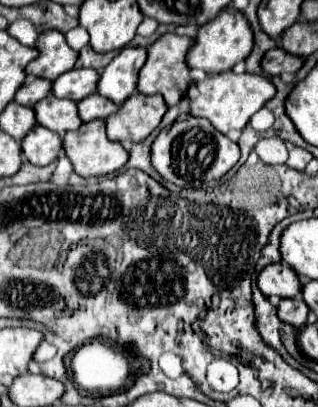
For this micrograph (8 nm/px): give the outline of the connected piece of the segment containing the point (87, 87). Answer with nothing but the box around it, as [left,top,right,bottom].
[52,68,100,102]

